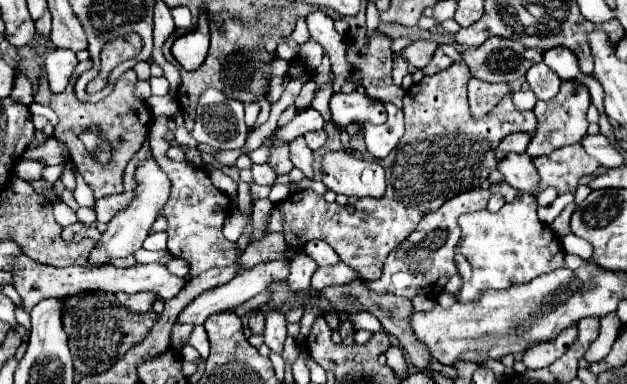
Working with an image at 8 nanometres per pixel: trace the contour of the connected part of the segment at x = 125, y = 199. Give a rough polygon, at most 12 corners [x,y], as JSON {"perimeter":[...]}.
{"perimeter":[[144,147],[130,159],[124,173],[124,191],[96,201],[100,223],[108,223],[114,213],[132,201],[134,167],[148,151]]}

